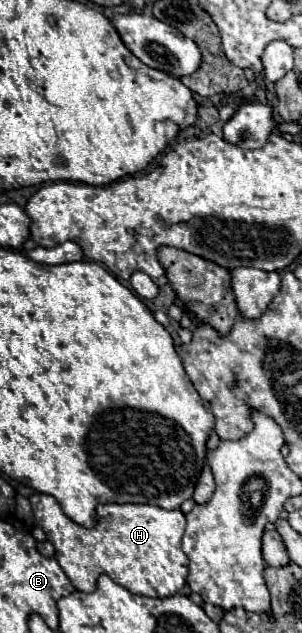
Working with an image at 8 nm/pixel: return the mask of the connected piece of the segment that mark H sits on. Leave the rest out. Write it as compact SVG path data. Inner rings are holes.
M34 493L30 505L36 523L44 529L48 541L56 549L56 561L78 591L92 593L96 589L96 579L102 573L130 593L146 597L172 597L184 587L188 577L188 557L180 547L186 527L180 509L166 511L156 505L108 503L98 507L100 517L96 527L86 529L66 517L52 495Z

